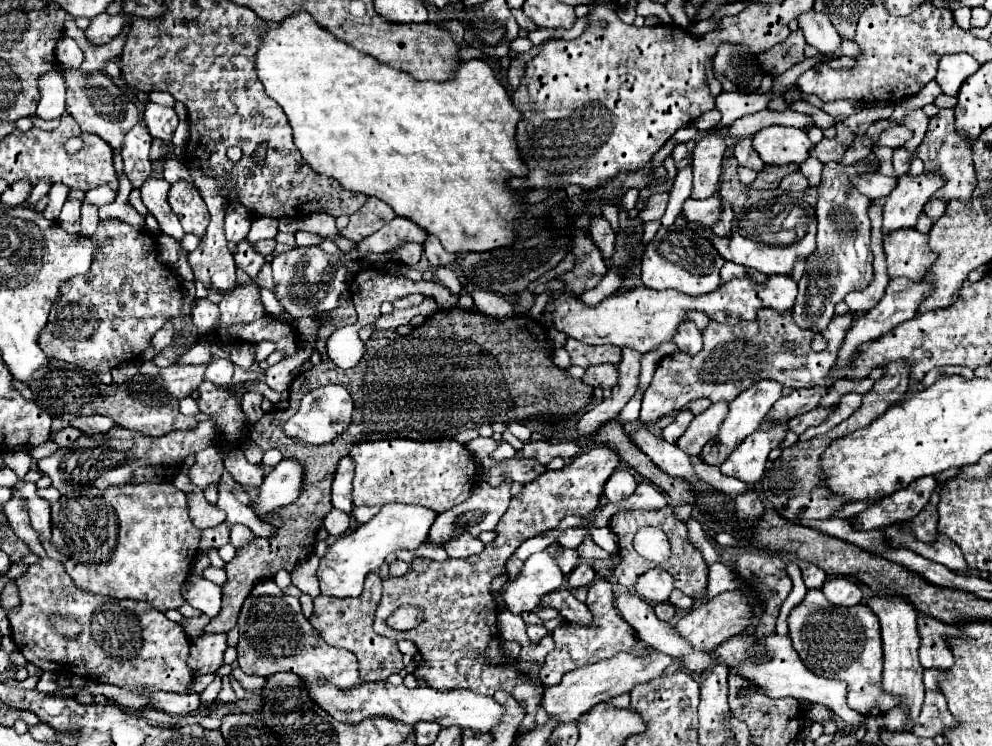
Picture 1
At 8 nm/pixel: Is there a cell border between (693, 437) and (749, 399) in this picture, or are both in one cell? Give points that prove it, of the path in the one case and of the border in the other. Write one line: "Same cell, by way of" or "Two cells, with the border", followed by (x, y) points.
Two cells, with the border (700, 456), (704, 446), (708, 442), (713, 441), (721, 430), (721, 425), (725, 422), (729, 412), (729, 403)

